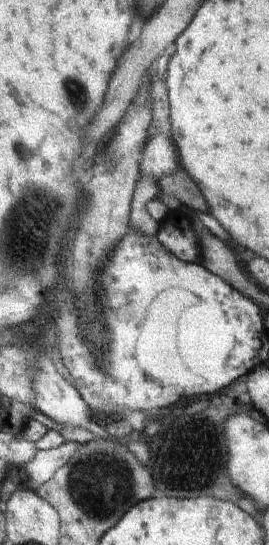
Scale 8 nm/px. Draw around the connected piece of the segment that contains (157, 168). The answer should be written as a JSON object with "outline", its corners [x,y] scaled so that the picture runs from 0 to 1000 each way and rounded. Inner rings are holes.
{"outline":[[[587,246],[550,255],[535,283],[520,286],[524,327],[535,319],[565,319],[595,328],[595,323],[628,319],[639,312],[647,317],[665,306],[677,305],[665,301],[662,275],[636,251]]]}

